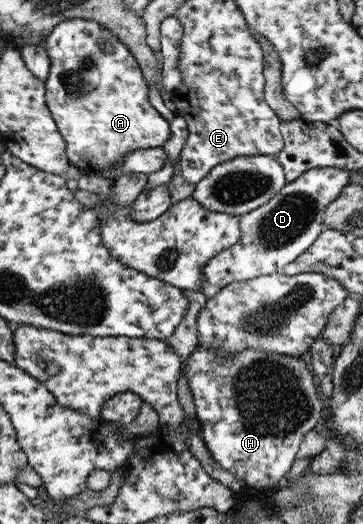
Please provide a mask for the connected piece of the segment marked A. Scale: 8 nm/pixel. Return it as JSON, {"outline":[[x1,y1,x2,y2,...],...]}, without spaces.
{"outline":[[89,19,67,20,53,27,43,46,51,63,45,83,46,104,66,142,70,164,80,168,83,174,102,175,103,169,118,163,127,153,162,147,169,140,170,123,151,105,147,80,137,60,111,30]]}

